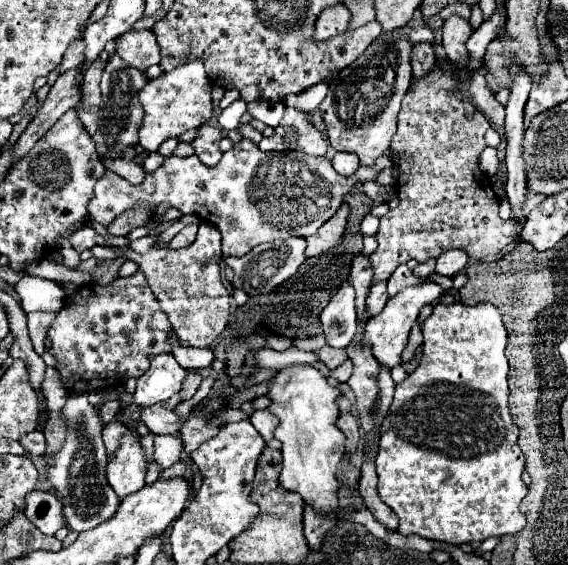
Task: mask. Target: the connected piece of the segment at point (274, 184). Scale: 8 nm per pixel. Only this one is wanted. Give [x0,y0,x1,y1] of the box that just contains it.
[90,140,398,256]

